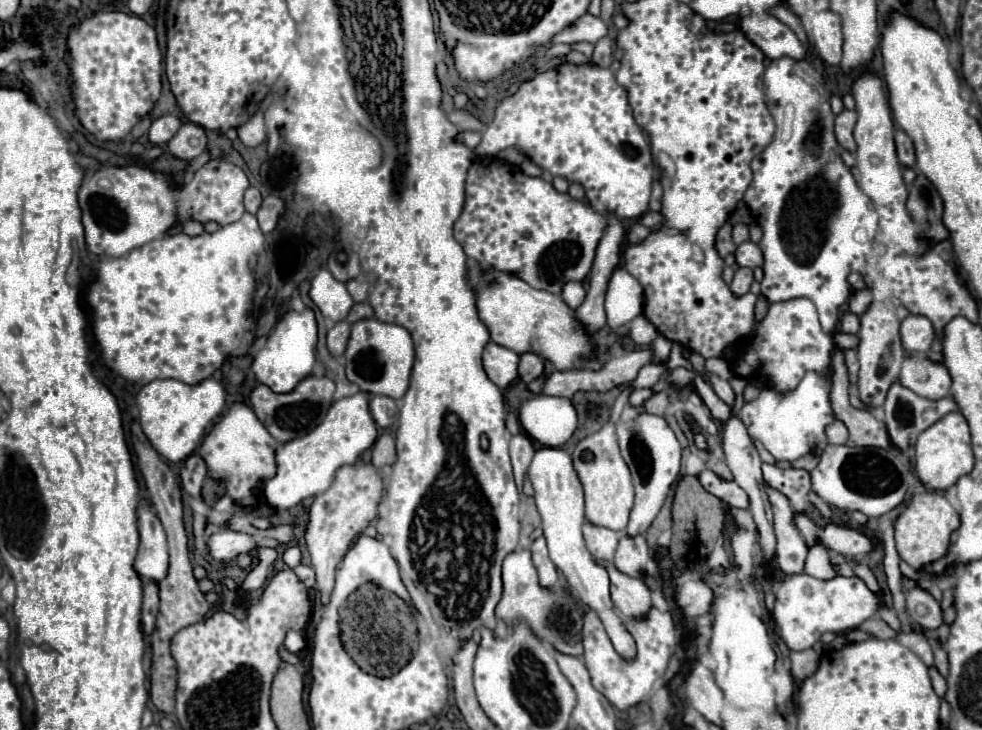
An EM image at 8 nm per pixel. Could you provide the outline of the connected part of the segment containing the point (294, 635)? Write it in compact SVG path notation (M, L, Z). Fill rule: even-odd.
M287 631L285 635L285 641L283 641L283 647L289 651L289 653L301 653L305 647L307 647L307 641L305 641L305 635L301 631Z

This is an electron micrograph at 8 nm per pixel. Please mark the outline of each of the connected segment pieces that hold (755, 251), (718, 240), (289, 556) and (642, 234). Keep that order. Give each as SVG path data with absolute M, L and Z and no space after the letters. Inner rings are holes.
M745 241L745 243L741 243L741 245L737 247L737 251L735 251L735 263L737 263L739 267L755 269L755 267L759 267L759 265L763 263L763 255L761 255L761 251L759 251L759 247L757 247L755 243Z
M727 221L725 225L721 225L721 229L717 231L717 237L715 237L715 249L717 253L723 257L723 255L733 255L735 251L735 243L731 241L731 223Z
M295 545L293 547L287 547L285 553L283 553L283 561L291 569L295 569L297 565L301 565L301 551L299 551L299 547L295 547Z
M635 223L635 225L629 229L629 233L627 233L627 241L629 241L631 245L637 245L637 243L641 243L649 233L651 233L651 229L643 227L641 223Z

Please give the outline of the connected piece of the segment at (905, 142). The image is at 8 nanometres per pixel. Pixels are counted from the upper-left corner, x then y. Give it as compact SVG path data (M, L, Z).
M897 131L897 133L895 133L895 145L897 145L897 157L899 157L901 165L903 165L903 167L915 167L913 141L911 141L903 131Z

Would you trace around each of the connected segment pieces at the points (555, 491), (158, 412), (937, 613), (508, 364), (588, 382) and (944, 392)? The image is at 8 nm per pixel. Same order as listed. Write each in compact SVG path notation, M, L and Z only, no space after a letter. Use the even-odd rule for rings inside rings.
M541 447L535 451L533 455L533 461L531 461L531 467L529 467L529 473L531 477L531 483L533 483L533 489L535 489L535 503L537 503L537 509L541 513L541 519L543 519L543 535L547 539L547 547L549 547L549 557L551 561L555 563L555 567L565 575L569 587L573 589L575 597L585 603L589 609L597 611L605 629L607 629L607 635L613 643L613 647L617 649L619 655L631 659L635 657L635 641L633 637L629 635L629 631L625 629L621 617L617 615L617 609L609 597L609 577L607 577L607 571L603 567L599 567L593 559L591 559L591 553L587 551L585 547L585 541L583 541L583 533L581 533L581 525L585 523L585 499L583 499L583 489L581 489L581 479L577 477L577 471L573 469L573 459L571 455L565 451L565 449L555 449L555 447Z
M207 377L207 379L199 381L197 385L187 385L187 383L177 381L177 379L155 379L149 385L145 385L139 391L139 395L137 395L139 423L143 433L153 443L153 447L157 449L157 453L161 457L165 457L167 461L173 461L173 463L179 463L179 461L187 459L191 453L195 453L199 449L201 441L205 439L205 433L213 427L213 423L221 415L223 405L225 405L225 389L213 377Z
M919 587L911 589L907 595L907 613L911 615L913 623L929 631L935 631L943 623L941 605L927 591Z
M489 341L483 351L483 367L485 367L487 377L499 389L507 389L517 379L519 355L507 347L501 347L501 345Z
M639 349L623 355L613 355L599 371L555 371L545 383L543 393L571 399L577 391L611 391L617 385L631 383L637 377L637 371L649 363L655 363L653 349Z
M911 353L905 357L899 383L925 399L943 399L949 395L951 377L943 361L931 361L927 353Z

